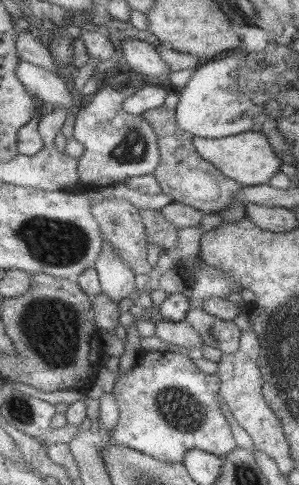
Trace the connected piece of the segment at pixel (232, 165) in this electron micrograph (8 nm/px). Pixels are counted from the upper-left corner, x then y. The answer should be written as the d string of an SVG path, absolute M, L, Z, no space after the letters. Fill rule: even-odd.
M248 130L222 137L219 139L205 139L193 137L192 146L194 152L212 164L220 174L232 179L242 186L256 186L267 184L272 175L280 172L282 162L280 158L272 152L272 148L267 143L266 137L257 130Z

